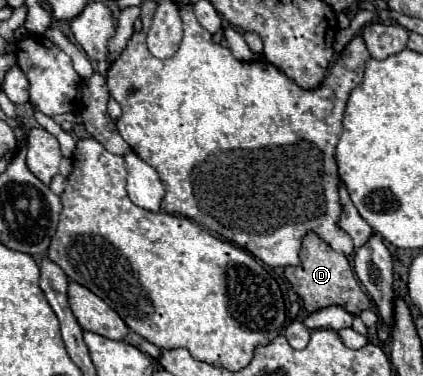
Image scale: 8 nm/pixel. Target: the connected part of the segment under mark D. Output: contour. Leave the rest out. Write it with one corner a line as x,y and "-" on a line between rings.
309,232
303,238
299,258
301,258
299,266
287,266
285,268
285,278
291,282
293,290
299,294
299,298
303,302
303,308
309,314
313,314
313,312
317,312
325,306
341,306
349,314
359,316
363,310
373,308
369,296
361,288
361,284
359,284
359,280
357,280
357,276
355,276
345,254
333,250
329,244
321,242
315,234

